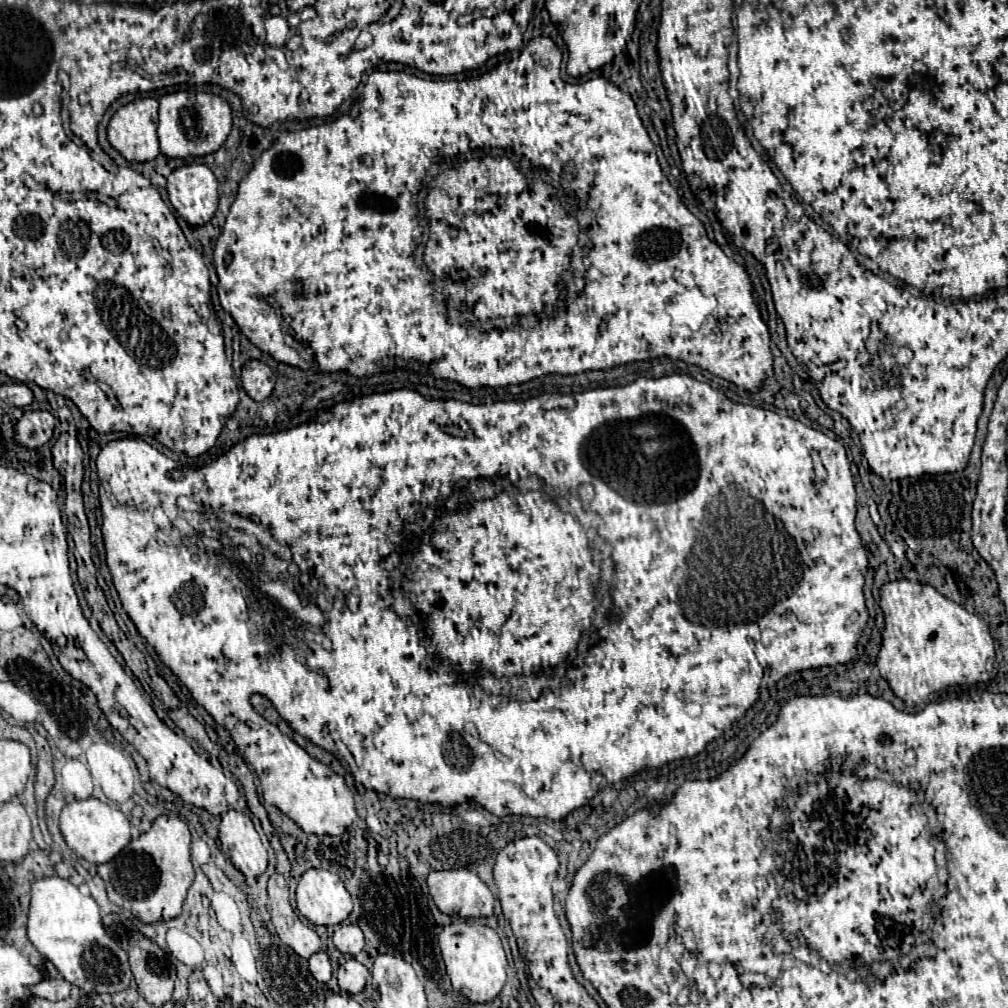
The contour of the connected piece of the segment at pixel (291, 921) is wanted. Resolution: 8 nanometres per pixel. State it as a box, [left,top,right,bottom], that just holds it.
[267,873,321,959]

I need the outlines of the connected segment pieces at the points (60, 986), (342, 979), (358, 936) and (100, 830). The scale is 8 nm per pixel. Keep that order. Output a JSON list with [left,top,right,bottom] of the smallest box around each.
[[31,977,71,1001],[337,959,369,995],[333,923,363,955],[59,797,131,865]]

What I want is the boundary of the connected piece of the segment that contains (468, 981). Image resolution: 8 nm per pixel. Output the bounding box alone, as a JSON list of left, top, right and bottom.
[439,921,507,1003]

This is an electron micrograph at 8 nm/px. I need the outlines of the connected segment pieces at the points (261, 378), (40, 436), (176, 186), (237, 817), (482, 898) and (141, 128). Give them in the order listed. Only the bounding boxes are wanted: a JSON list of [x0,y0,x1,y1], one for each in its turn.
[[241,359,275,401],[15,411,55,449],[167,163,219,227],[219,809,267,877],[427,869,495,917],[107,97,159,161]]

